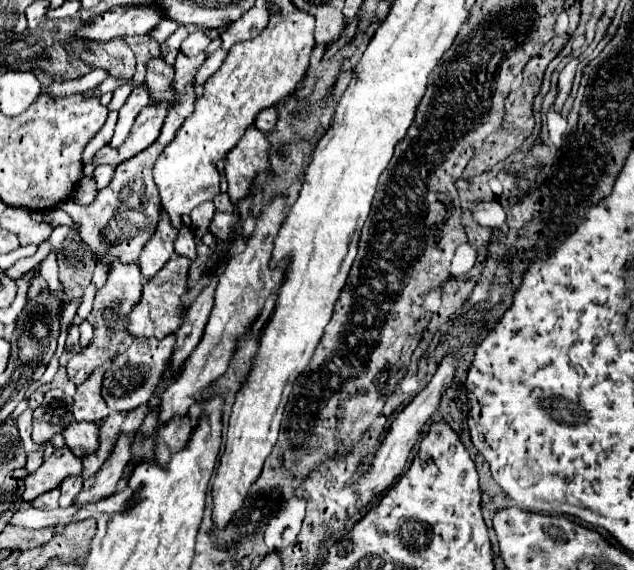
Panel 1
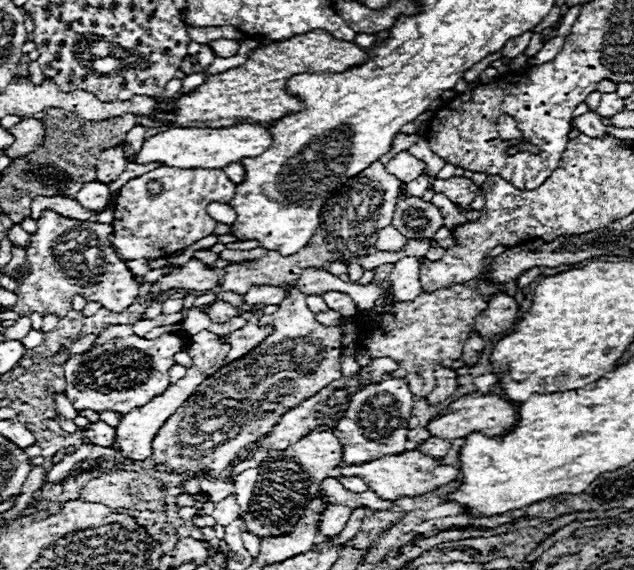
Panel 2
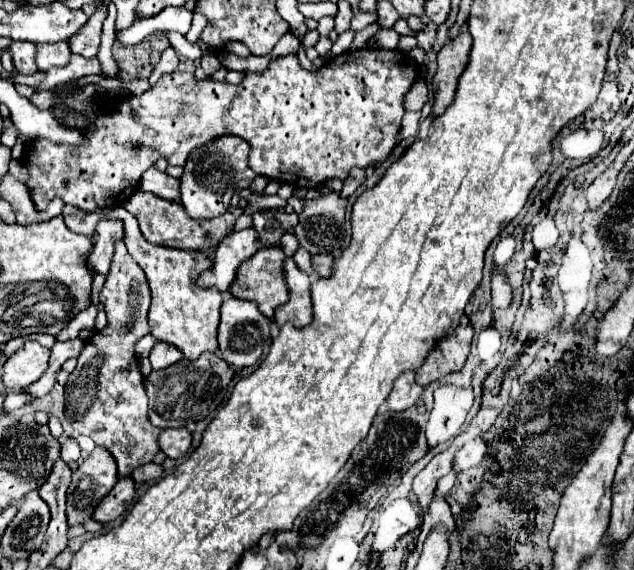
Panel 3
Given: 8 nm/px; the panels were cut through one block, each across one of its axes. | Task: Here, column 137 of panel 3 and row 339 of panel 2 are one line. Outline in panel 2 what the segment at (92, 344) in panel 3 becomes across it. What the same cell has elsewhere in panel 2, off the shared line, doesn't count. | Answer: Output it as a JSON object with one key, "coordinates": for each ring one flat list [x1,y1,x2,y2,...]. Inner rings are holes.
{"coordinates":[[382,264,374,268,372,282,384,288,384,294,376,300,372,308,372,318,362,320,360,314,354,316,356,324,356,346,366,350,372,358,392,358,398,368,390,376,400,376,410,382,410,390,418,398,426,398,434,388,434,368,438,364,450,368,454,360,460,360,464,344,474,330,476,316,488,308,488,302,478,294,474,286,438,288,436,292,420,292,412,302,396,302,388,274,394,264],[292,288,274,314,258,316,258,326,272,326,274,330,246,356,220,368,218,376,210,376,208,380,204,380,196,388,196,392,164,422,164,428,160,428,160,432,152,442,152,460,156,464,166,464,172,470,180,472,184,478,186,494,200,494,198,480,196,480,198,476,200,478,222,476,232,456,236,456,242,448,258,442,264,434,268,434,288,408,294,408,296,404,300,404,308,396,314,396,332,380,338,380,342,376,342,370,340,370,342,328,322,326,316,320,316,316,308,310,306,296,300,290],[204,466,212,468,212,474,204,476,200,472]]}

